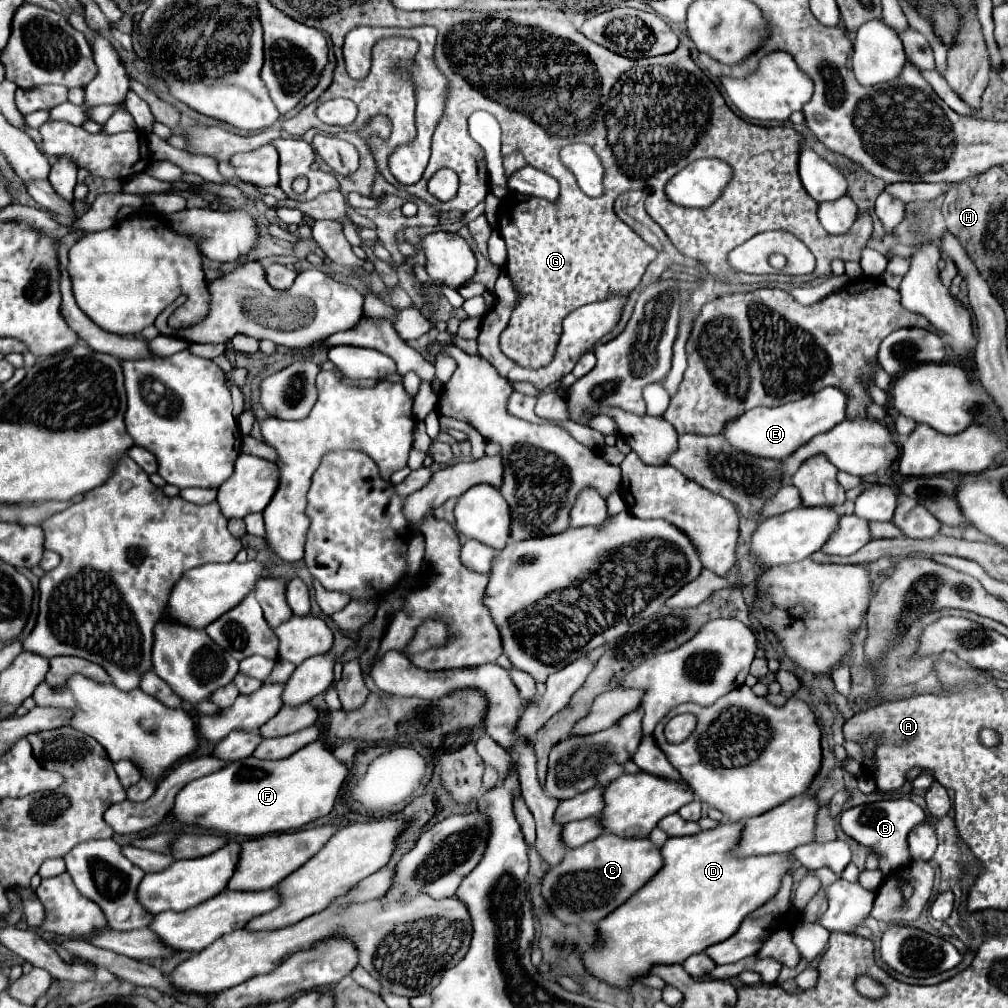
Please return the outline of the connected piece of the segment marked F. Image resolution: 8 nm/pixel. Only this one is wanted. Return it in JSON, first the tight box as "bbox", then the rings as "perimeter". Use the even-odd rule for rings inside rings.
{"bbox":[173,741,349,837],"perimeter":[[[313,741],[279,761],[245,757],[213,775],[187,783],[175,799],[173,815],[181,823],[199,825],[223,835],[261,837],[301,829],[331,813],[347,773],[349,769],[337,761],[321,741]]]}

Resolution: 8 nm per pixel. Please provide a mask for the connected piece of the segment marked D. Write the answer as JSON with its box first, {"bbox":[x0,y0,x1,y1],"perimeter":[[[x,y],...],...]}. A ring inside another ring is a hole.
{"bbox":[585,823,791,989],"perimeter":[[[719,823],[715,829],[701,831],[689,837],[671,837],[661,849],[665,857],[665,865],[645,889],[639,889],[625,905],[617,907],[609,917],[597,923],[601,933],[601,941],[585,953],[585,967],[591,969],[595,977],[607,981],[613,987],[625,989],[629,987],[635,977],[647,975],[653,965],[657,963],[683,963],[689,955],[705,951],[709,945],[719,943],[733,935],[741,921],[765,905],[781,887],[783,875],[789,871],[791,861],[785,853],[771,853],[771,855],[755,855],[739,859],[731,855],[741,839],[743,823]]]}

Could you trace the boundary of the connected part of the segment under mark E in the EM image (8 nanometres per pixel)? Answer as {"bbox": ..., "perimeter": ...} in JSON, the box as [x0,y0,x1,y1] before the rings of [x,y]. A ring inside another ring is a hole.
{"bbox":[723,387,849,459],"perimeter":[[[825,387],[817,393],[811,393],[809,397],[779,407],[755,407],[743,413],[735,423],[729,423],[723,435],[727,437],[727,441],[731,441],[731,445],[739,447],[745,453],[753,453],[757,457],[785,459],[801,445],[811,441],[815,435],[827,433],[829,429],[839,425],[845,419],[847,401],[849,397],[845,391],[837,387]]]}

